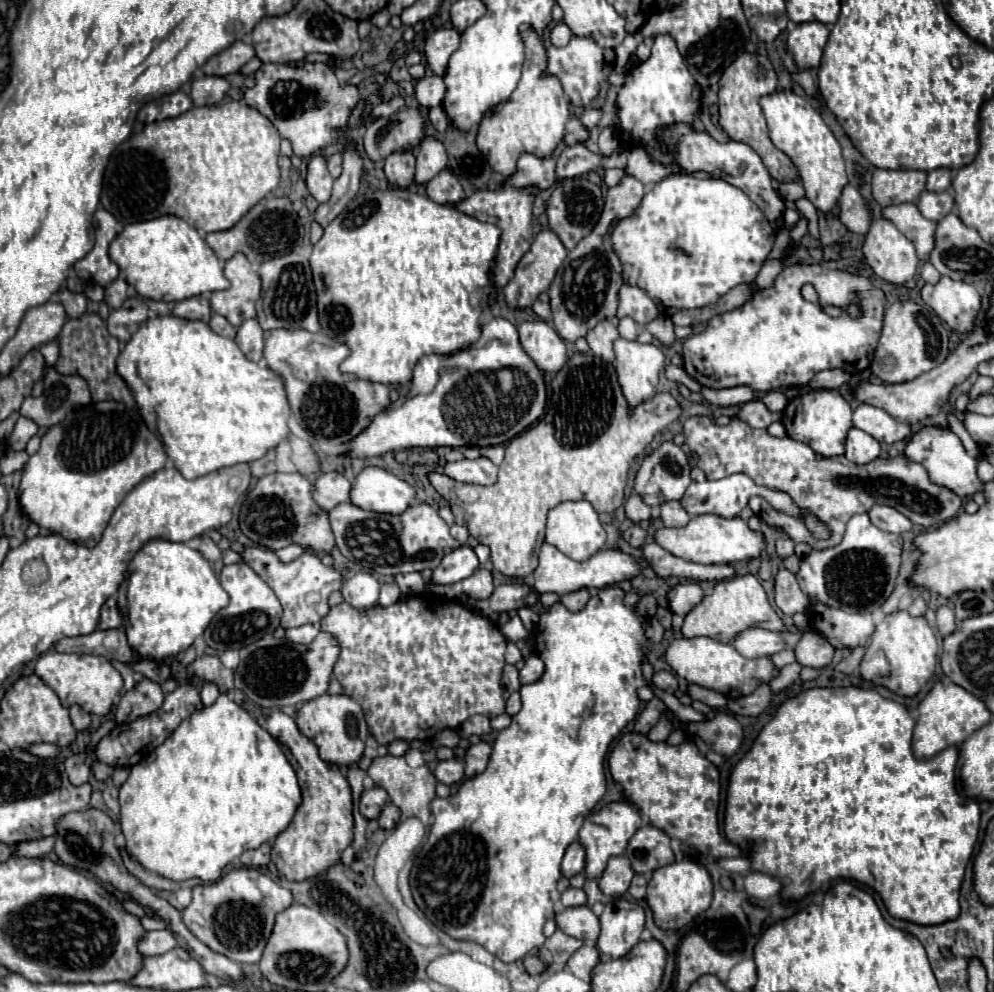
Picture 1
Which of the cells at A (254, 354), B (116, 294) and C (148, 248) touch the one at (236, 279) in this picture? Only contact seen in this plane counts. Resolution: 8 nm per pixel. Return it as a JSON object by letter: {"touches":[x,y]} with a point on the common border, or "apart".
{"A":{"touches":[246,320]},"B":"apart","C":{"touches":[227,280]}}

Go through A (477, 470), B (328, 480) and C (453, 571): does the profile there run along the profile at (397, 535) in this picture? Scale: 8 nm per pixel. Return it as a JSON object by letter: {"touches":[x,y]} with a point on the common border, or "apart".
{"A":"apart","B":{"touches":[339,504]},"C":{"touches":[445,556]}}

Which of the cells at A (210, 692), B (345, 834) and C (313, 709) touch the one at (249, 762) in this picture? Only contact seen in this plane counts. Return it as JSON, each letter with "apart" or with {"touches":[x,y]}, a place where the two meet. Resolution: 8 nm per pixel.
{"A":{"touches":[213,701]},"B":{"touches":[284,753]},"C":"apart"}

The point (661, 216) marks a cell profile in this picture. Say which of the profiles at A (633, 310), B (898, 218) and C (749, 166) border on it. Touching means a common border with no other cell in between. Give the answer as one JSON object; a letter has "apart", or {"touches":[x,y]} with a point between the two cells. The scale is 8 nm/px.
{"A":{"touches":[647,294]},"B":"apart","C":{"touches":[745,194]}}

